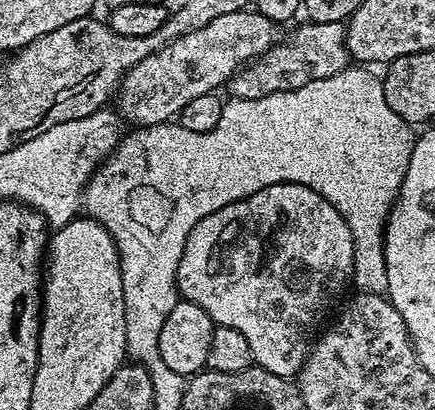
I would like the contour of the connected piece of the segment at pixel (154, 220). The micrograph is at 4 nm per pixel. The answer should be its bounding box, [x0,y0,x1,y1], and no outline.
[82,68,418,348]

